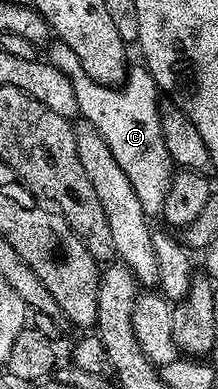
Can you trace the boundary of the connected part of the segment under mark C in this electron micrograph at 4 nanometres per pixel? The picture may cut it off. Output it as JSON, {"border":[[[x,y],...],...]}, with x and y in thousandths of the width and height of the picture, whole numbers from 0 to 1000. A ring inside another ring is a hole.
{"border":[[[261,103],[239,118],[239,165],[326,206],[367,301],[390,301],[408,311],[394,316],[500,373],[546,432],[564,432],[583,463],[601,463],[619,504],[638,504],[638,524],[656,524],[670,550],[734,553],[757,537],[775,478],[794,470],[803,419],[748,360],[720,208],[693,198],[661,167],[633,165],[615,180],[606,172],[587,183],[583,219],[569,226],[468,221],[459,211],[399,195],[362,144],[344,144],[344,134],[303,108]],[[573,226],[578,231],[555,231]]]}

